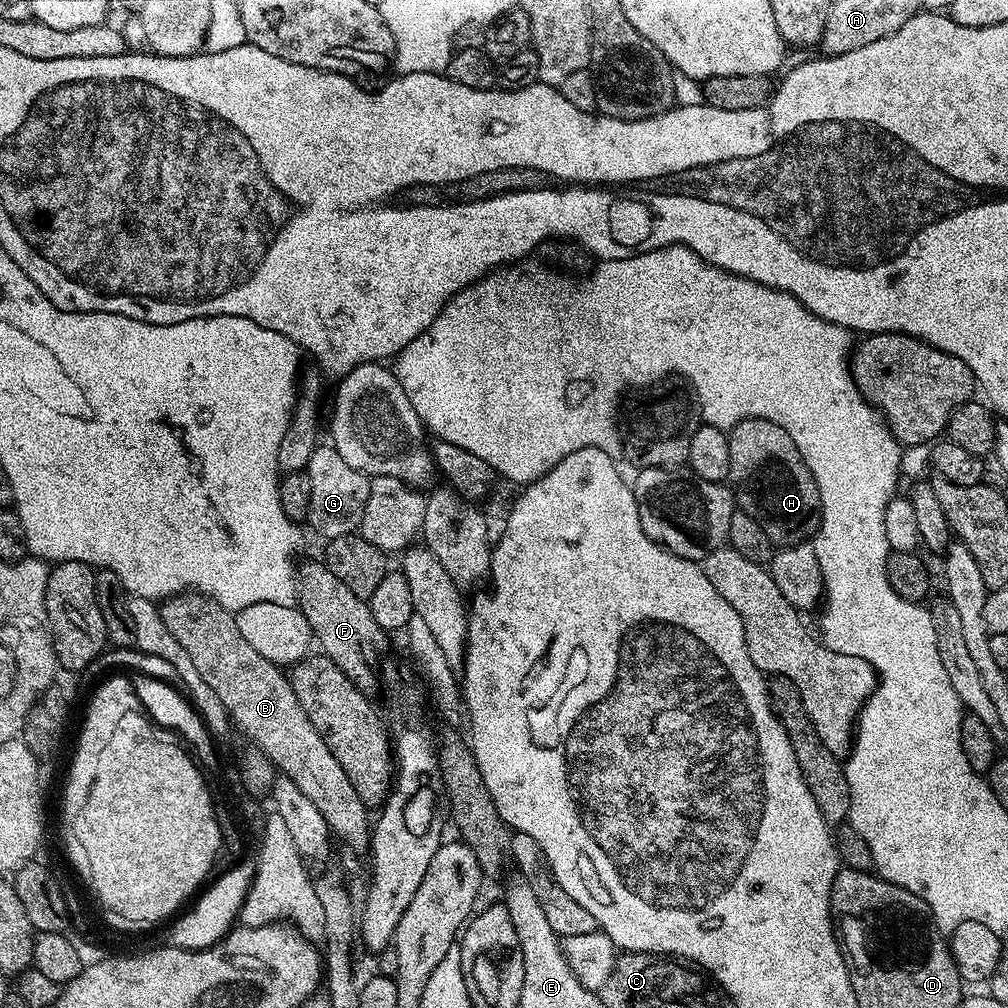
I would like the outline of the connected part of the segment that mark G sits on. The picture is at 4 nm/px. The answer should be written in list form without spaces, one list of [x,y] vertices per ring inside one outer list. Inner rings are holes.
[[[321,443],[314,450],[314,458],[310,458],[306,469],[310,474],[310,510],[306,521],[325,541],[339,536],[353,535],[362,522],[362,514],[366,506],[366,498],[370,494],[369,477],[363,472],[354,470],[342,459],[342,454],[333,448],[331,443]]]

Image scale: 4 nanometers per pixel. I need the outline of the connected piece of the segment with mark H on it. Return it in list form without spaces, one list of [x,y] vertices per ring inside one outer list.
[[[749,418],[734,425],[728,432],[730,442],[730,470],[728,480],[734,493],[734,499],[739,511],[749,512],[750,515],[766,530],[766,538],[777,549],[790,548],[794,544],[802,544],[811,541],[816,535],[816,527],[820,525],[820,491],[802,458],[798,454],[798,446],[778,426],[769,420],[762,418]]]

